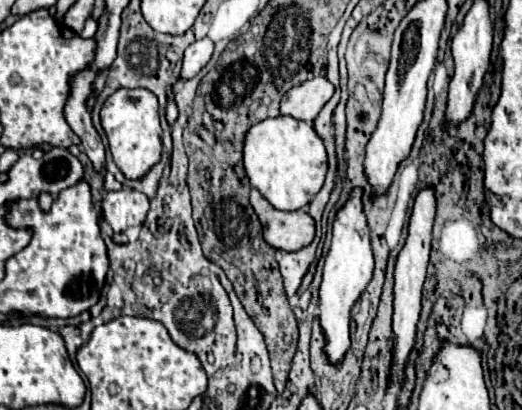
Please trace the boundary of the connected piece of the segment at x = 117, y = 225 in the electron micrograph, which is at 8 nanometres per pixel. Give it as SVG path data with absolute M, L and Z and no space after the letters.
M122 187L120 191L108 191L102 199L104 219L114 229L114 233L126 231L132 225L142 225L148 209L148 197L130 187Z

